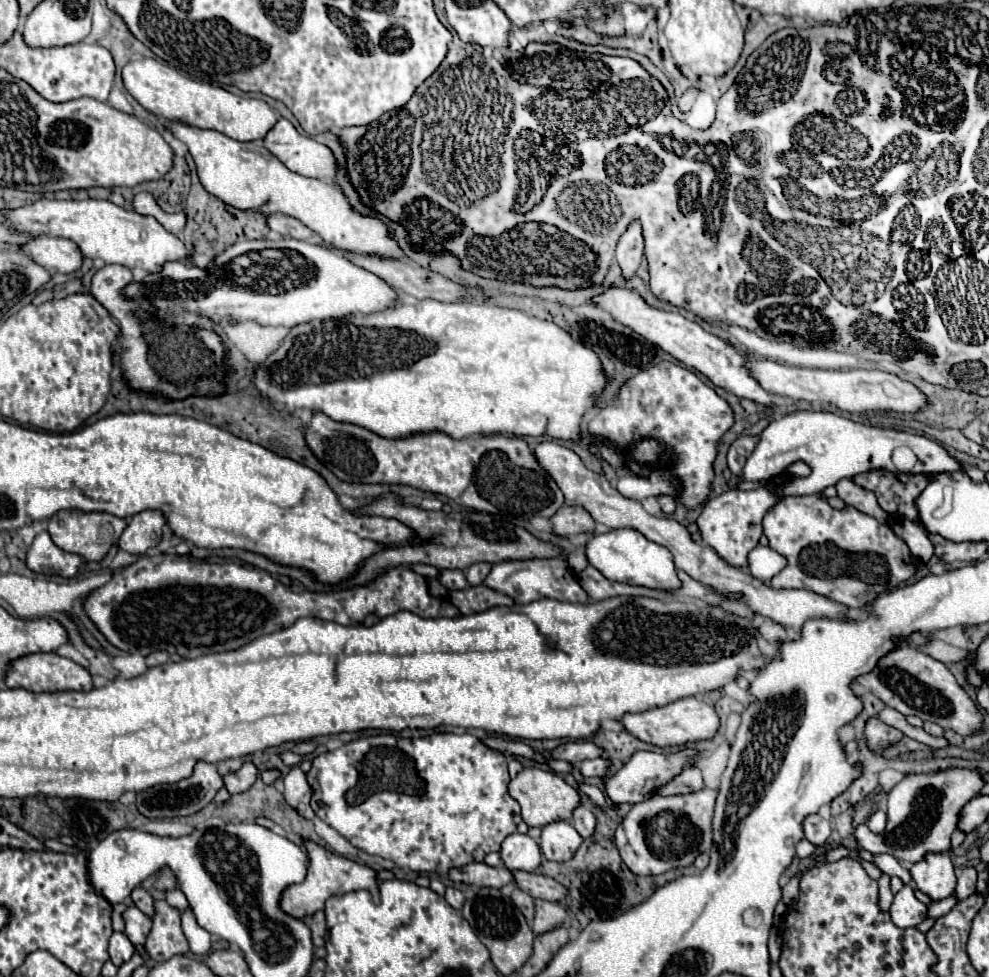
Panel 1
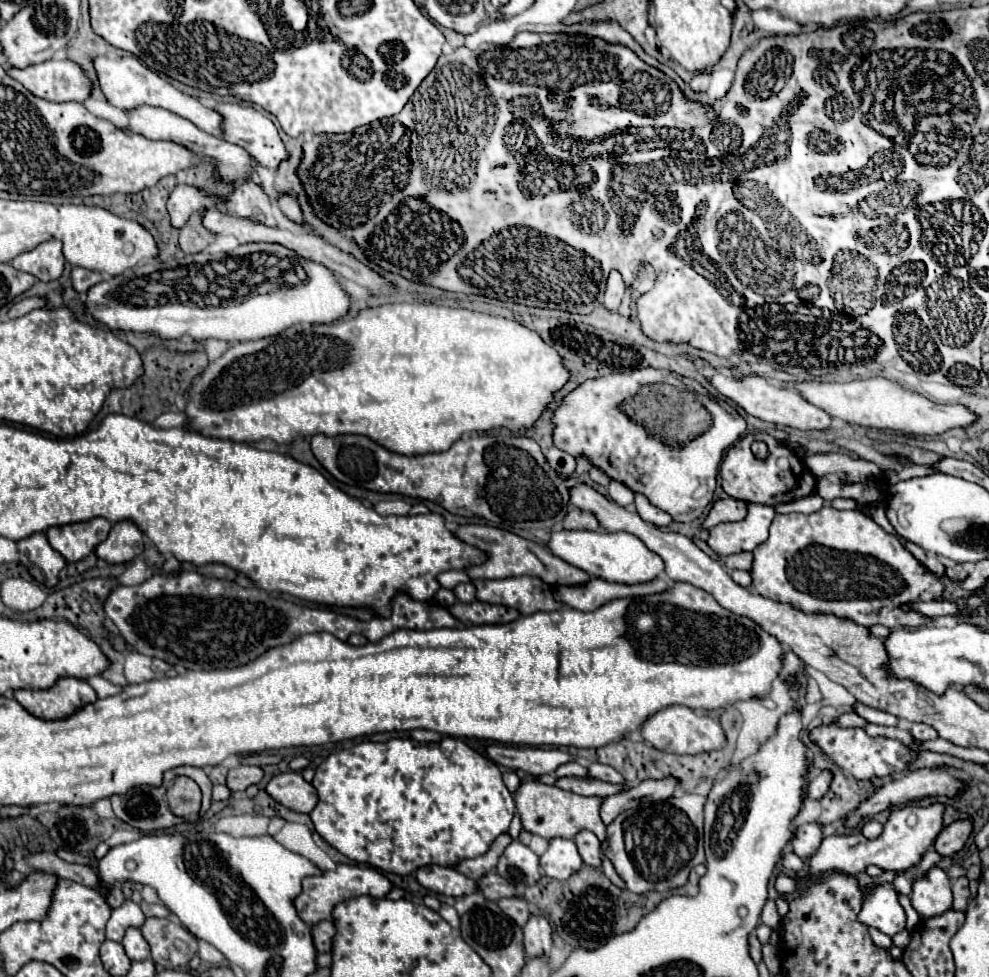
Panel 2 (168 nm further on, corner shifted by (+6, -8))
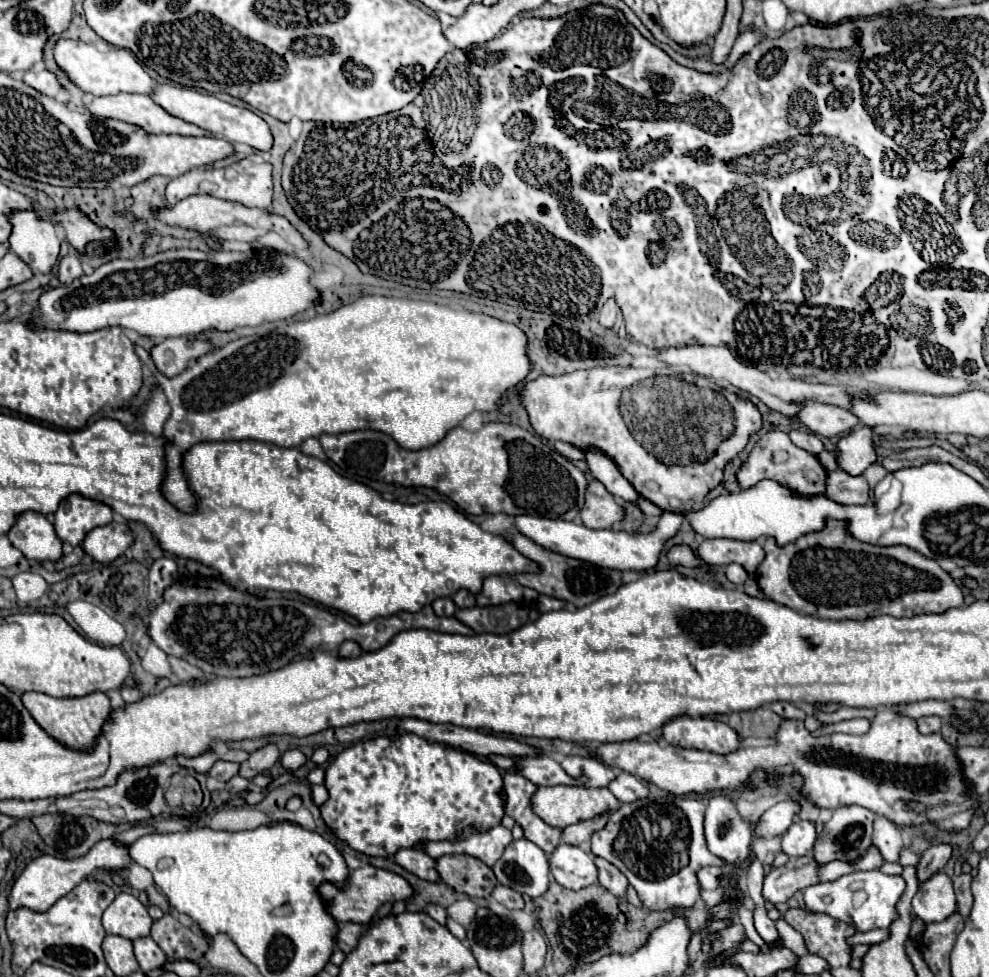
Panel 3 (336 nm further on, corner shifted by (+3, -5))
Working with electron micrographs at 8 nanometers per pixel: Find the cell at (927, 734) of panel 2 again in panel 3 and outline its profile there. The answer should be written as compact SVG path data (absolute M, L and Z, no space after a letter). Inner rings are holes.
M930 715L930 717L920 717L918 719L918 731L924 733L924 735L930 735L930 733L938 733L942 727L942 719L936 717L936 715Z

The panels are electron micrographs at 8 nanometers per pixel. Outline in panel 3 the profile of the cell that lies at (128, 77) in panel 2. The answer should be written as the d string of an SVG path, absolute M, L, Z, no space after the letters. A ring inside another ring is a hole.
M58 39L54 45L54 61L56 65L68 75L68 79L84 93L92 95L114 95L114 93L142 93L150 95L154 87L154 79L142 69L142 65L134 59L128 49L112 47L110 51L102 53L84 41L72 39Z

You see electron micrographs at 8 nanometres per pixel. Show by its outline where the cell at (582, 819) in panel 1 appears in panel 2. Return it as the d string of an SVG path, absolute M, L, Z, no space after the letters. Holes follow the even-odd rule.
M581 830L581 832L575 834L573 842L577 844L579 854L581 854L585 864L601 868L601 844L599 844L599 840L597 840L597 836L593 832Z

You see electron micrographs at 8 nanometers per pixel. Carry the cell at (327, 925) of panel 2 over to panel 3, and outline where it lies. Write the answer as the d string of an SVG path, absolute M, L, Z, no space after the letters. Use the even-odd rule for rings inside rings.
M340 923L340 931L336 935L336 947L344 953L352 951L352 947L356 947L358 937L364 935L364 931L368 931L366 925L360 923Z

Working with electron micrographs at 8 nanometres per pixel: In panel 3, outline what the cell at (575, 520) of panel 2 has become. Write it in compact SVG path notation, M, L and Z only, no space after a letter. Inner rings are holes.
M592 481L586 491L586 503L580 519L590 529L610 529L616 521L624 519L624 507L614 501L600 481Z

